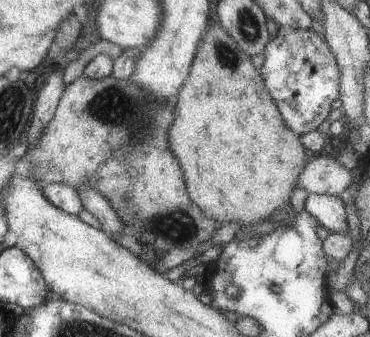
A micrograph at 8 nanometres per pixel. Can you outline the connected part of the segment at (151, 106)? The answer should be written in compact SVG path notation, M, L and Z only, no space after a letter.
M81 76L65 87L56 107L54 118L46 125L40 139L19 158L27 166L29 177L40 185L66 183L74 189L94 187L112 205L121 221L126 221L126 232L156 247L162 253L170 249L191 249L211 241L219 229L219 222L206 217L198 205L188 196L181 166L168 145L168 129L174 121L174 104L152 99L142 87L132 81L120 81L114 77L89 79Z

